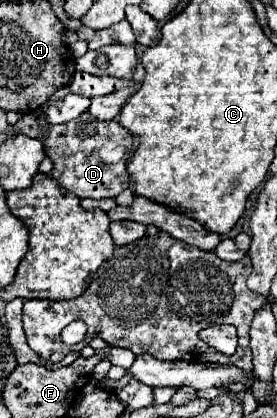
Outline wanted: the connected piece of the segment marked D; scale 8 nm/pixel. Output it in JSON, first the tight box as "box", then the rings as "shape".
{"box":[42,112,132,198],"shape":[[[84,112],[72,122],[48,126],[42,138],[46,156],[54,162],[50,176],[58,186],[78,198],[116,198],[128,188],[126,156],[132,146],[132,136],[118,122],[100,122]]]}

